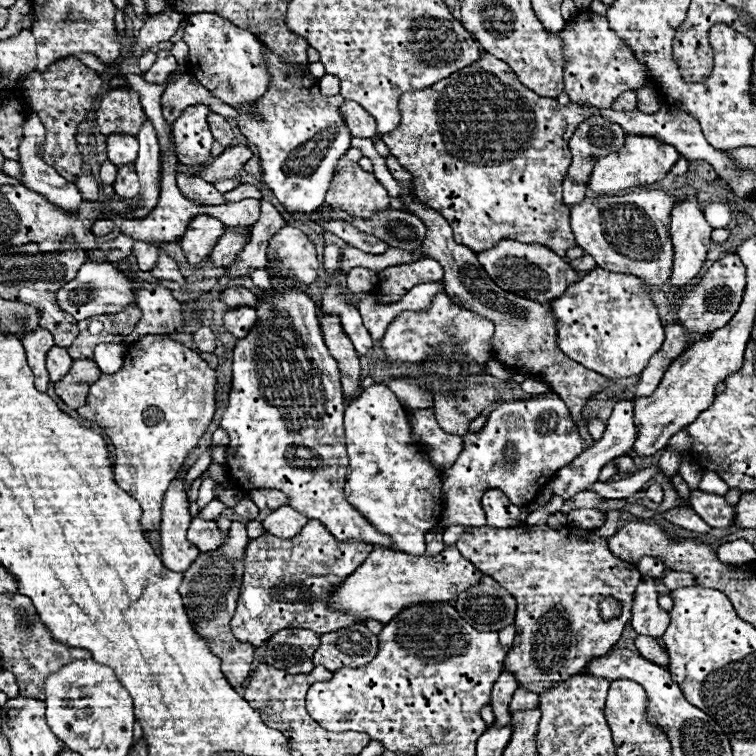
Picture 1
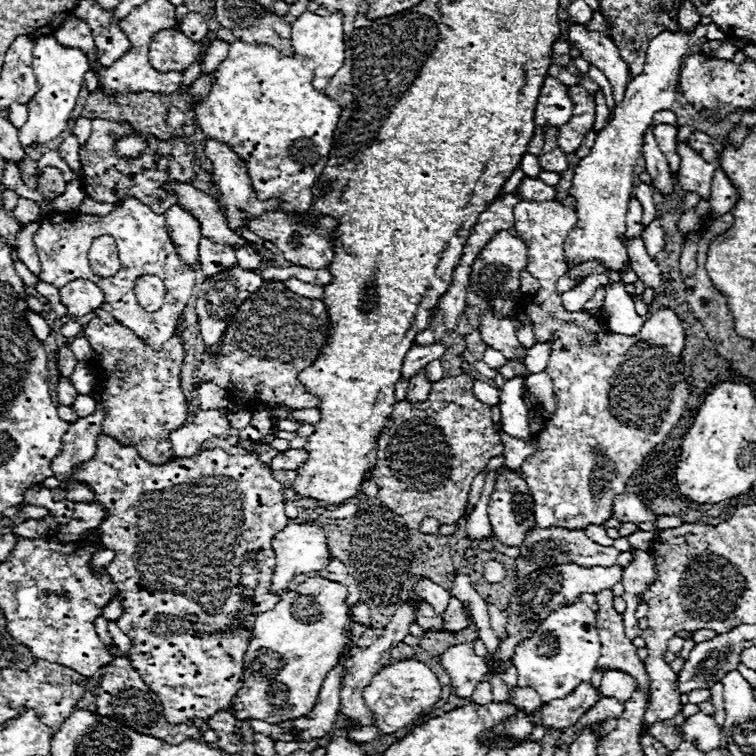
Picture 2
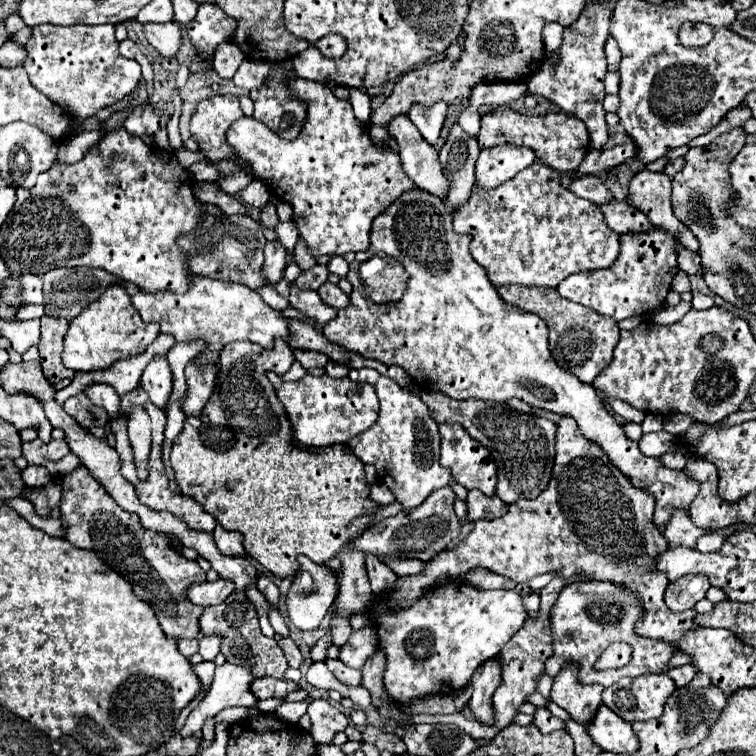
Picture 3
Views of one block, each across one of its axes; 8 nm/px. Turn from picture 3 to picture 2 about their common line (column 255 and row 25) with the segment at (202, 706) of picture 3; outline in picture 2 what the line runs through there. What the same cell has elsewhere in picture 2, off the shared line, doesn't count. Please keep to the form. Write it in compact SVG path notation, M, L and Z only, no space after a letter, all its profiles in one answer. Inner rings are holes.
M698 24L690 32L678 26L676 32L664 30L662 34L652 38L646 50L644 70L628 84L624 100L614 110L614 118L606 124L604 130L598 132L590 154L582 158L576 166L572 188L568 190L568 194L576 198L578 222L568 236L566 246L566 256L574 262L600 258L610 270L620 270L620 266L624 266L624 262L628 260L626 246L622 244L622 234L626 232L624 220L628 212L628 202L634 192L634 168L640 158L644 132L652 124L656 112L672 108L676 98L680 62L690 52L690 48L704 36L706 26Z

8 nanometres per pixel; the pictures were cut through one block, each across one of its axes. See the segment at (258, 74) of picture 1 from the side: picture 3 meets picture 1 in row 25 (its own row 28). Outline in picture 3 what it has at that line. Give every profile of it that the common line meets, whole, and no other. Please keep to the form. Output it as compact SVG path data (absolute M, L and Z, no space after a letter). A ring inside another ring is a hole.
M202 4L192 24L188 24L186 36L196 46L198 52L204 52L212 58L214 48L220 42L226 42L232 38L234 28L236 28L236 22L230 16L226 16L218 6Z

